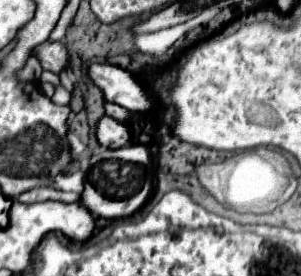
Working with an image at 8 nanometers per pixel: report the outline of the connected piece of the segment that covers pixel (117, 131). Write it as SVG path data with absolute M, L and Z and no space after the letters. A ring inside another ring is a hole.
M102 117L96 125L96 137L100 141L100 145L110 147L110 149L118 149L130 143L132 135L126 123L120 123L112 117Z

